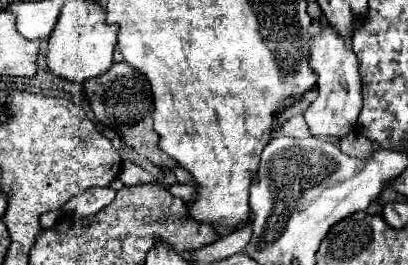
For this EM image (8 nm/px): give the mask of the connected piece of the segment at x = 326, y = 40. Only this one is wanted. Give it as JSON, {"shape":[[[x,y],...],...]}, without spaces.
{"shape":[[[321,25],[315,35],[311,35],[311,69],[317,75],[317,97],[311,107],[303,113],[313,135],[321,137],[345,137],[355,129],[357,115],[361,111],[361,79],[359,61],[353,49],[339,39],[331,25]]]}

